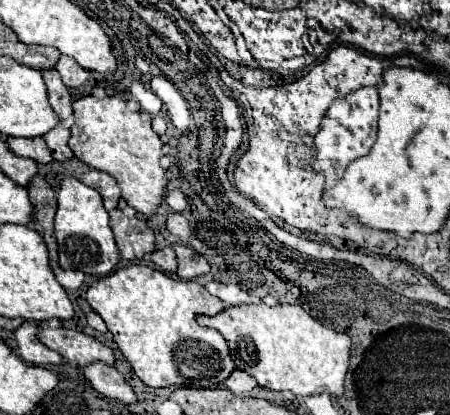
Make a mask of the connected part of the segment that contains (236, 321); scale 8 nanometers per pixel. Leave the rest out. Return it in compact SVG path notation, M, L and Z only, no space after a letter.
M263 302L241 304L225 308L217 316L197 316L197 324L219 330L229 344L229 354L235 366L239 370L249 372L263 388L289 390L295 396L311 396L321 392L327 392L331 396L343 394L343 380L349 368L349 348L351 348L349 336L319 324L297 304L277 304L277 306L267 306Z

